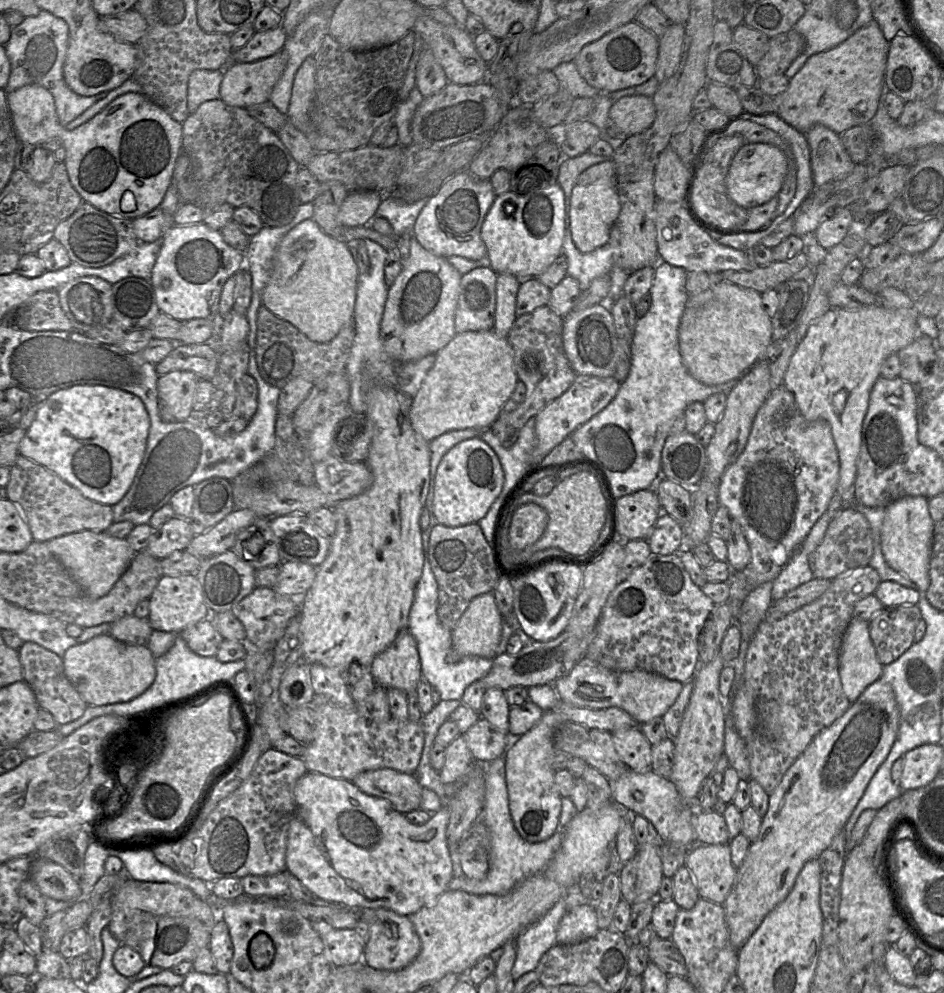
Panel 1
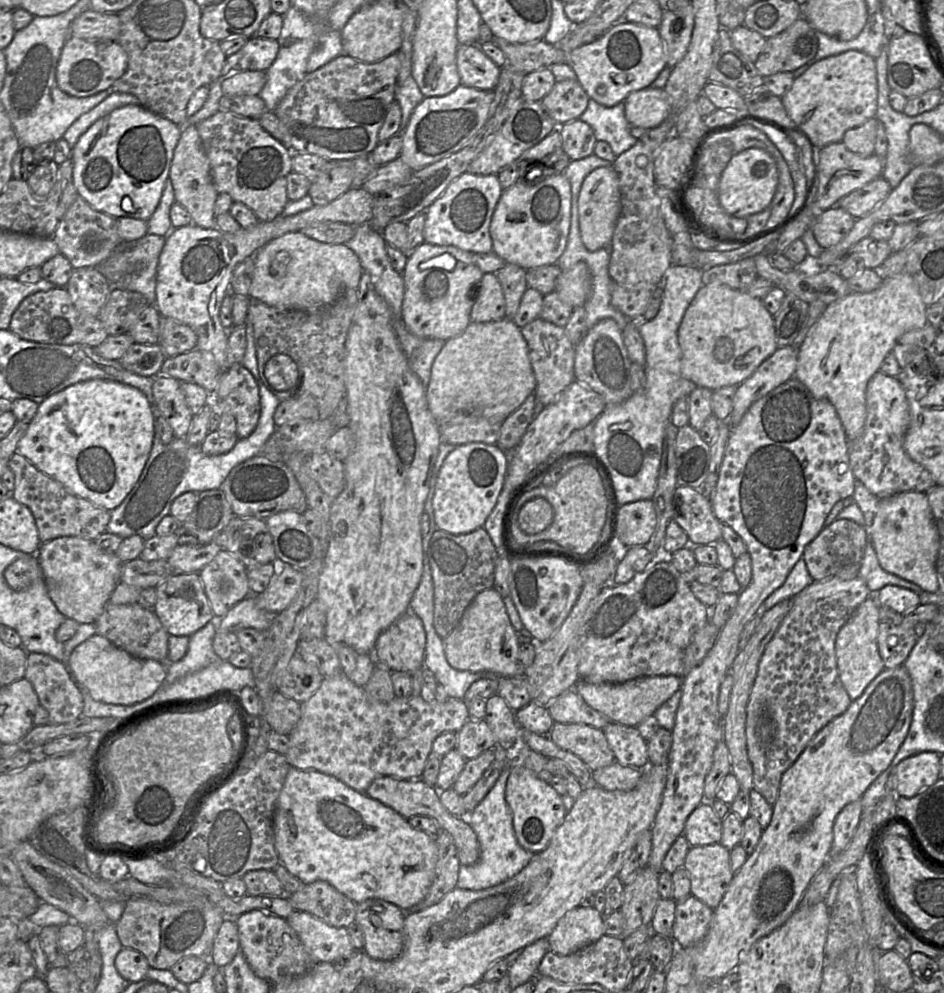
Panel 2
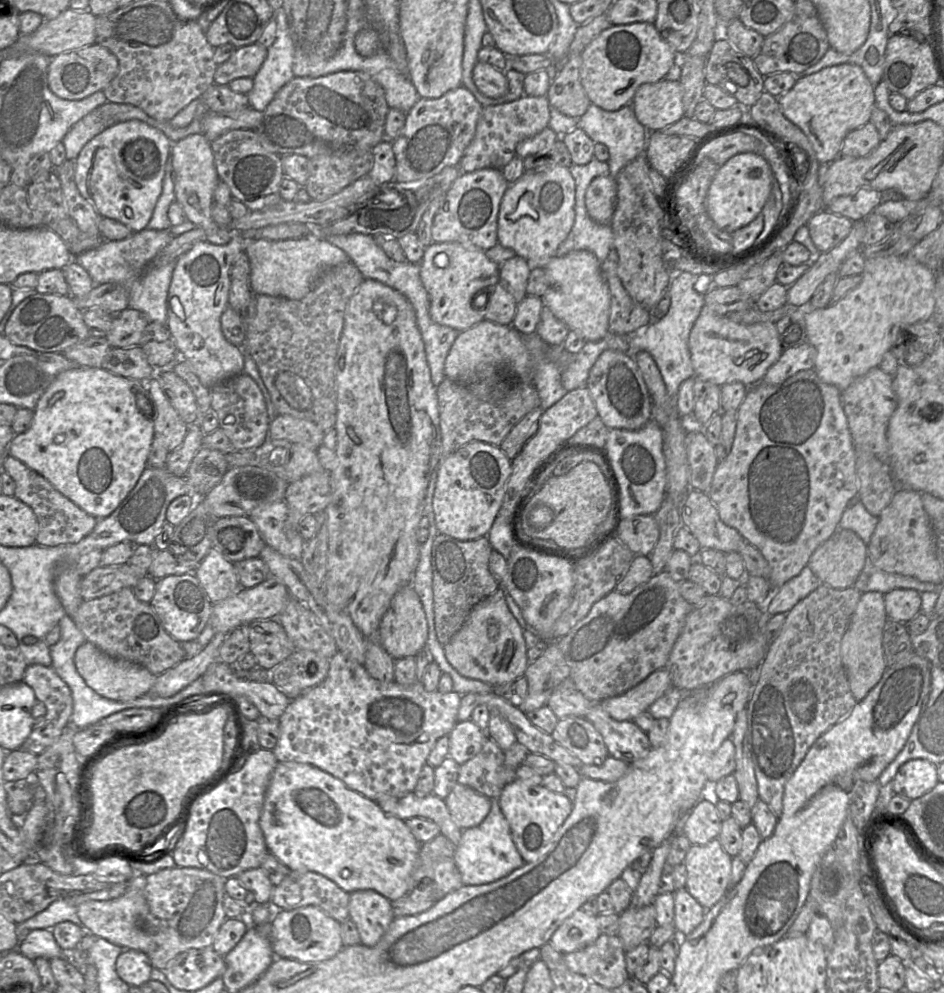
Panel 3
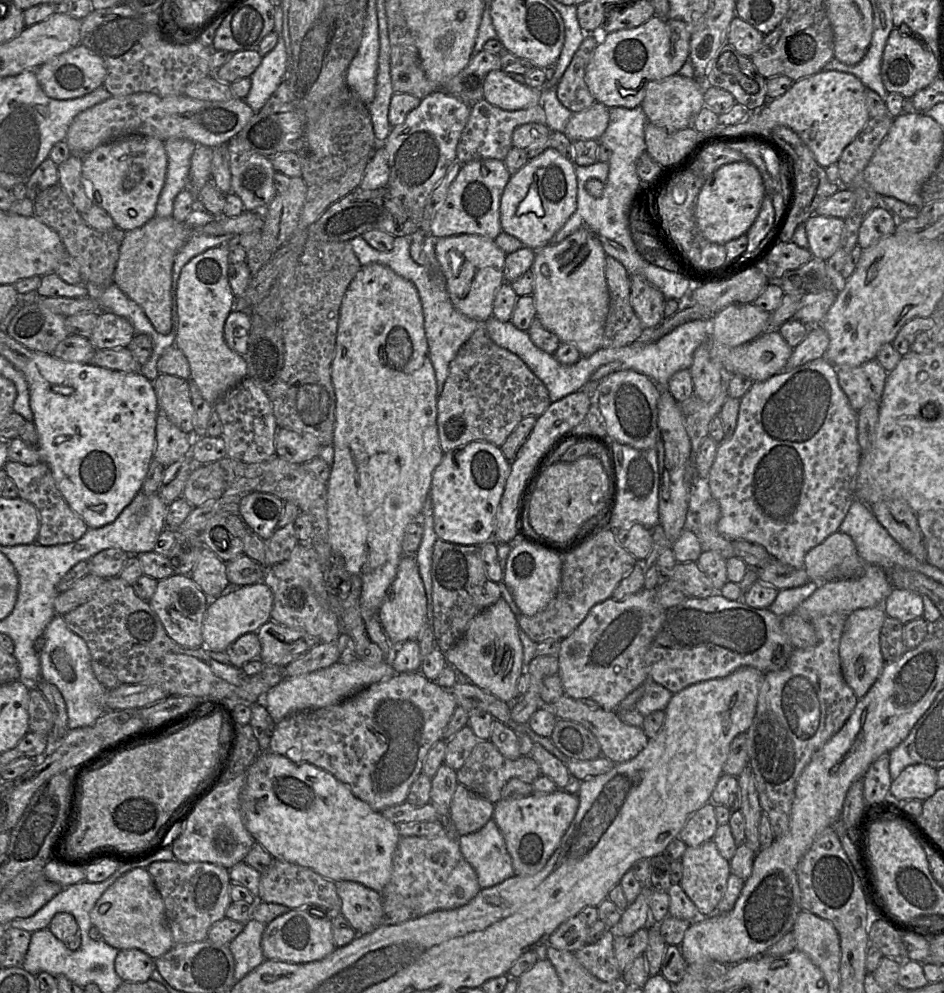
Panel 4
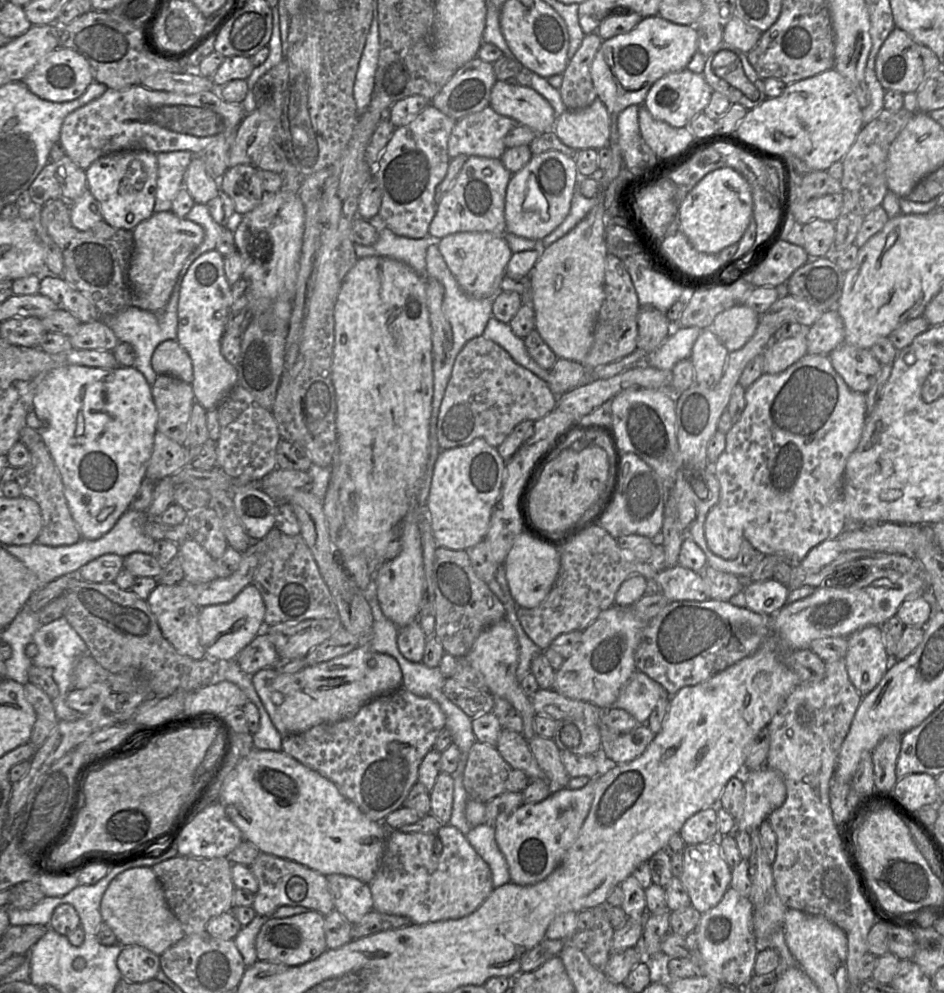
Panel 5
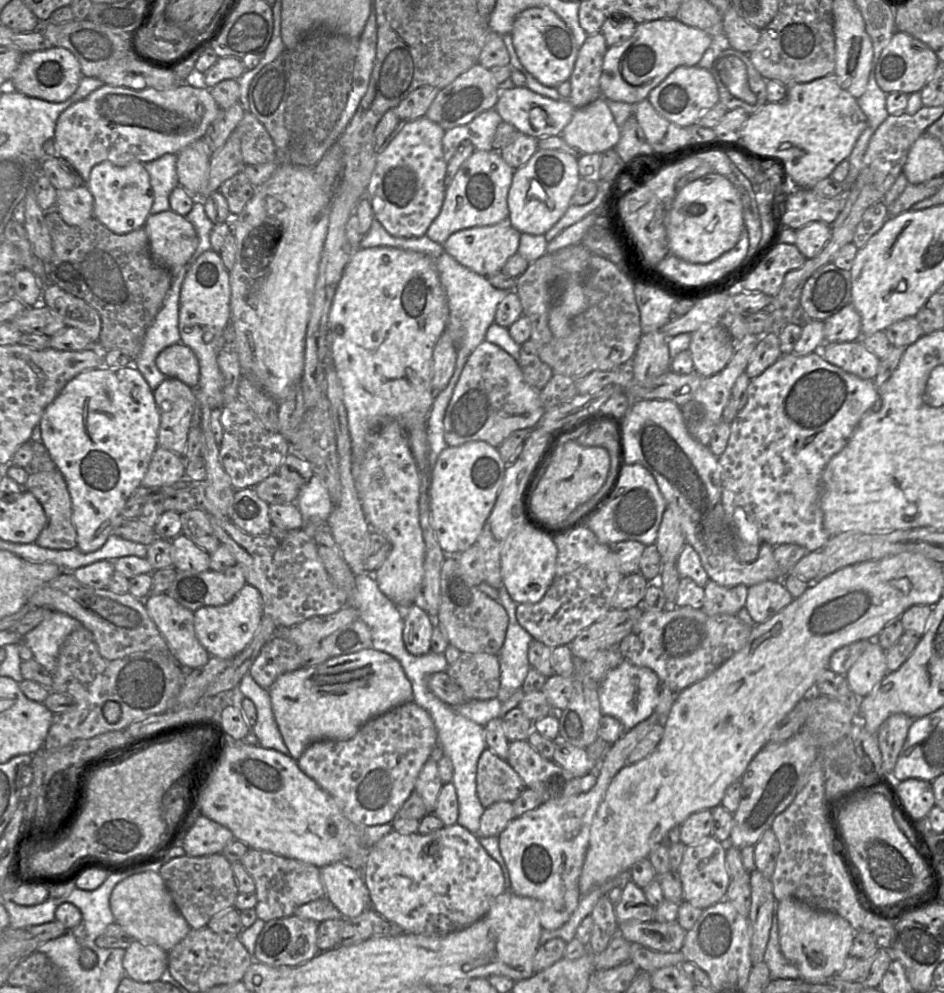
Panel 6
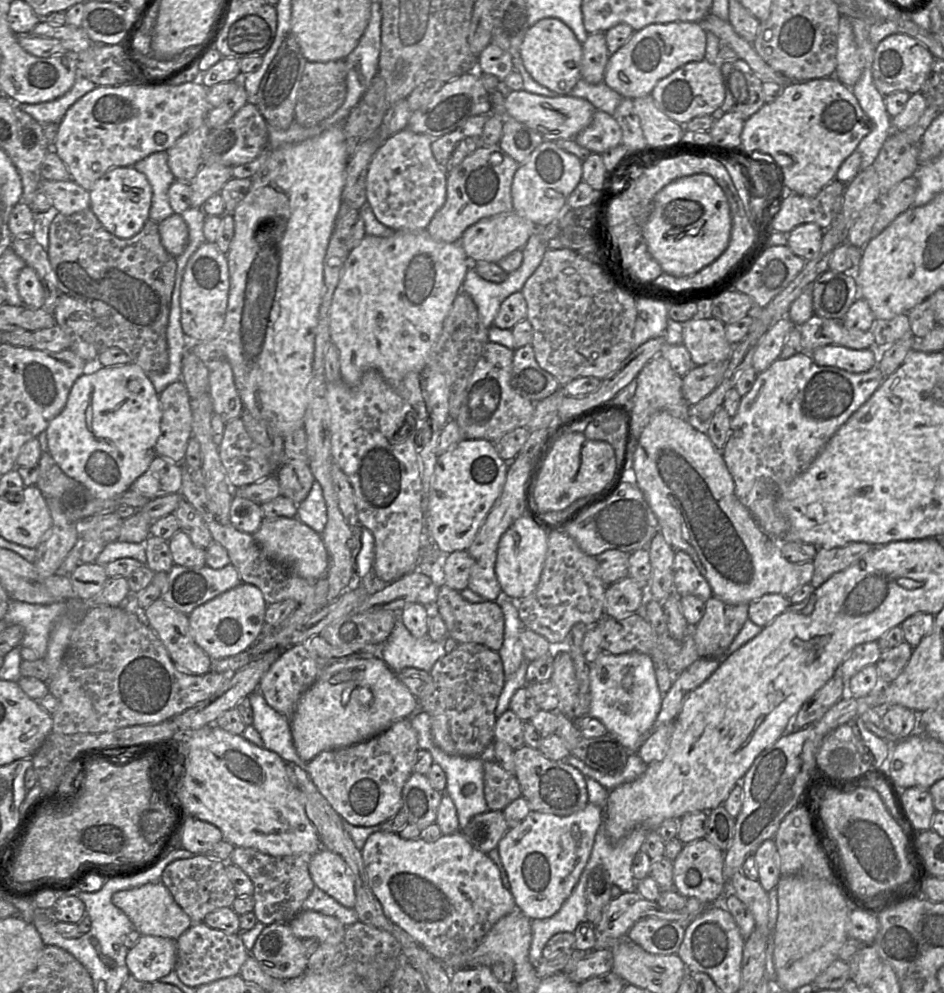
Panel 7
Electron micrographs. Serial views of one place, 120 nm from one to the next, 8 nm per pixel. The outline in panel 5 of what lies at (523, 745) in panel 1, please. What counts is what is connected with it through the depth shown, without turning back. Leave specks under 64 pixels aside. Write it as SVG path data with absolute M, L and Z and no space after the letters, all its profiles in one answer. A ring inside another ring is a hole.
M595 777L578 789L568 787L552 792L537 803L523 803L507 817L494 823L497 845L504 855L512 882L530 885L545 879L559 864L578 837L589 813L595 790Z

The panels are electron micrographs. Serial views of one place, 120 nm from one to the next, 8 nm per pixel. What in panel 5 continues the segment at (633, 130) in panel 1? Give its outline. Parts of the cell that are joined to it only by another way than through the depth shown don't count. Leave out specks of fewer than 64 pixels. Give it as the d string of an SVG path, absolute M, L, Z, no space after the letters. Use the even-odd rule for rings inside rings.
M686 68L659 78L649 89L643 105L656 120L674 127L689 127L690 122L709 104L712 92L713 89L702 74Z

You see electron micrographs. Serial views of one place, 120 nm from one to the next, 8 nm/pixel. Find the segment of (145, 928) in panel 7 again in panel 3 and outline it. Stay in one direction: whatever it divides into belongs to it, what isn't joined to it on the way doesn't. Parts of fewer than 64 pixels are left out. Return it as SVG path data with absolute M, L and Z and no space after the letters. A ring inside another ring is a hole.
M136 873L128 881L128 887L124 894L111 900L87 900L77 906L77 915L81 920L83 935L92 933L112 944L120 946L123 950L137 950L148 953L154 950L154 942L143 929L143 922L148 915L149 907L144 896L146 875Z

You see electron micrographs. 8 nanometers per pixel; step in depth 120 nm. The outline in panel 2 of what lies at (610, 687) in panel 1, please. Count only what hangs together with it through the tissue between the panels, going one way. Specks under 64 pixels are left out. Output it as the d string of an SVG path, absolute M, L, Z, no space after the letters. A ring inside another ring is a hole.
M675 675L647 676L624 683L602 684L591 684L579 679L573 689L590 707L606 716L609 721L626 726L637 726L647 717L654 715L664 702L681 689L682 678Z

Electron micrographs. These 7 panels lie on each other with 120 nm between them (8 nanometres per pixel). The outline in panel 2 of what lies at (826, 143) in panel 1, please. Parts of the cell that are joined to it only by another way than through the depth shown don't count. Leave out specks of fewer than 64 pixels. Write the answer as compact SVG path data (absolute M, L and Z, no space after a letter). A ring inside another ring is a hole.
M842 141L830 143L818 149L816 161L818 166L818 190L815 200L807 208L807 211L815 217L835 206L846 195L881 177L885 166L885 159L881 159L875 154L867 157L861 156L850 151Z

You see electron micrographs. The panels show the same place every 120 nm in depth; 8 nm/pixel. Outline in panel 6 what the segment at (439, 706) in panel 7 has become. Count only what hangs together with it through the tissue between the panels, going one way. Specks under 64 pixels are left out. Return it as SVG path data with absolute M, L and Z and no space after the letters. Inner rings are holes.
M461 652L460 657L454 663L448 665L445 672L462 688L468 701L482 701L497 697L501 679L498 655Z

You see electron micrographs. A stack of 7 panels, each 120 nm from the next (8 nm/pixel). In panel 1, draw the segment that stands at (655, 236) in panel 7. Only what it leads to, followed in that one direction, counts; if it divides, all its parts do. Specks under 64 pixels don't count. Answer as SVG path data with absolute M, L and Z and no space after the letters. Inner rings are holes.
M746 143L734 156L726 177L729 197L743 208L753 208L778 195L788 171L788 158L778 147L768 143Z

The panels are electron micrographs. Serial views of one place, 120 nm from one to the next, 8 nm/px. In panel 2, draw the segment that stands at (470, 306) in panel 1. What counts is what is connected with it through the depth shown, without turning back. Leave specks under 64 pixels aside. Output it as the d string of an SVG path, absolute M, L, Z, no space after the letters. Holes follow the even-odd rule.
M484 273L478 289L472 291L471 322L493 322L506 318L505 298L495 273Z

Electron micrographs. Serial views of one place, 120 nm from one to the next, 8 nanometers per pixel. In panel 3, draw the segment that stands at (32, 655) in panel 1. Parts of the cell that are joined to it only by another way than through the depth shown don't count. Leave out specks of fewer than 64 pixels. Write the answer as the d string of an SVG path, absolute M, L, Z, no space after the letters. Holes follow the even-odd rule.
M40 664L27 666L23 681L33 689L36 699L45 705L47 711L44 721L33 728L21 747L39 755L51 746L60 737L65 728L70 725L73 712L72 693L69 686L60 678L52 666L46 667Z

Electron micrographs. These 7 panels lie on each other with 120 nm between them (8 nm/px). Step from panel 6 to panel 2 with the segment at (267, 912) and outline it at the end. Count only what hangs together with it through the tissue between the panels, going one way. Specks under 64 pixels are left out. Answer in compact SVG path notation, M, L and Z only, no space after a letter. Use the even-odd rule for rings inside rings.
M315 881L310 884L301 883L300 888L293 894L285 894L284 892L283 895L279 897L286 897L289 900L290 904L295 909L295 911L310 913L311 915L317 917L318 919L321 919L326 924L333 927L347 928L355 922L356 903L353 902L350 898L348 898L344 894L340 893L336 888L334 888L331 884L325 881Z

